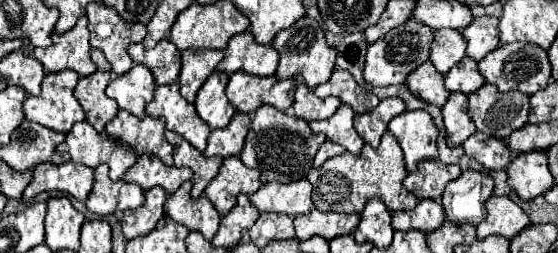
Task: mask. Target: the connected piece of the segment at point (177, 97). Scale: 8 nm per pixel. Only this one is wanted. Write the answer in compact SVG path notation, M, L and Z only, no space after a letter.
M176 82L156 88L154 98L146 104L146 114L164 118L166 130L180 134L200 152L206 148L210 128L202 118L198 118L194 104L186 102L180 94L180 86Z

